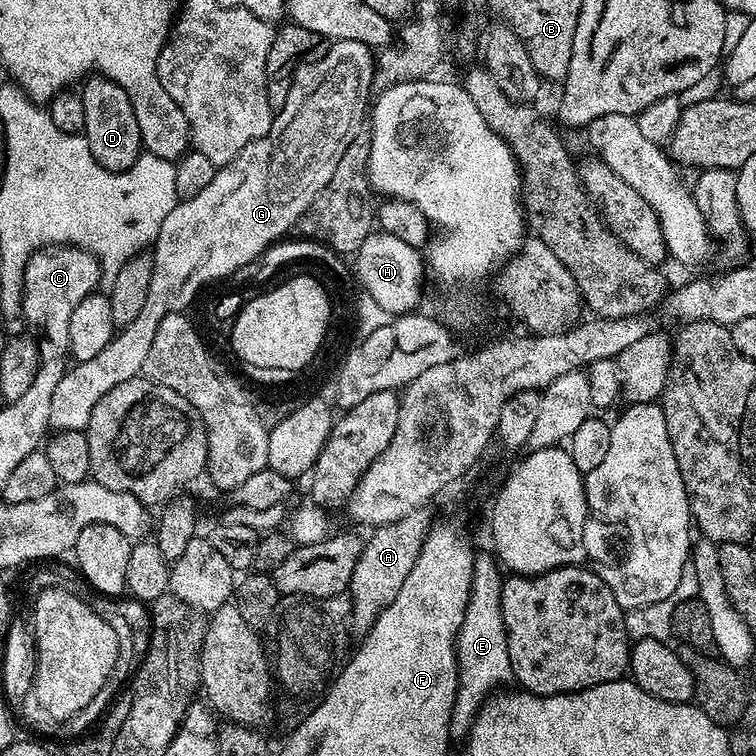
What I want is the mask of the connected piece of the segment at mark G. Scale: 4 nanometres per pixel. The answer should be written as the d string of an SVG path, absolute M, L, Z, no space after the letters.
M338 40L329 43L328 52L323 58L311 61L305 68L308 69L301 76L293 78L284 96L284 105L281 108L279 105L266 135L247 144L230 163L223 165L214 174L206 190L194 194L194 198L189 200L180 200L174 210L166 214L166 222L162 222L162 230L158 230L155 245L151 249L154 274L150 278L150 294L146 303L142 310L138 310L138 318L134 318L130 326L119 329L102 354L94 354L94 358L73 363L65 372L50 402L48 426L52 432L84 432L98 398L102 398L102 394L110 394L110 390L114 390L114 386L119 386L121 382L143 373L146 354L150 354L150 342L154 330L158 330L158 322L162 322L170 312L183 313L184 307L199 294L203 284L220 280L223 276L232 278L240 267L263 255L269 245L287 237L287 232L299 225L300 216L310 202L314 202L326 182L334 178L334 170L338 170L342 153L356 136L361 135L363 128L360 127L363 124L365 127L370 112L370 101L374 96L372 75L378 72L374 52L362 42Z

